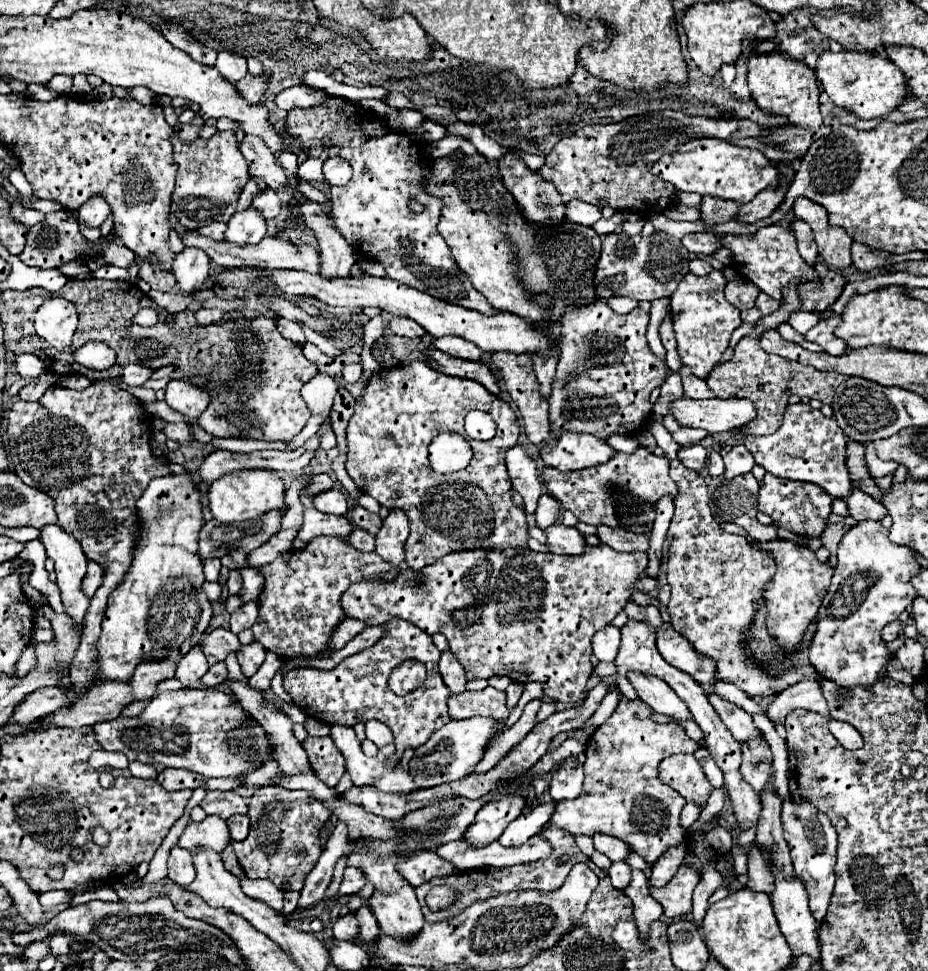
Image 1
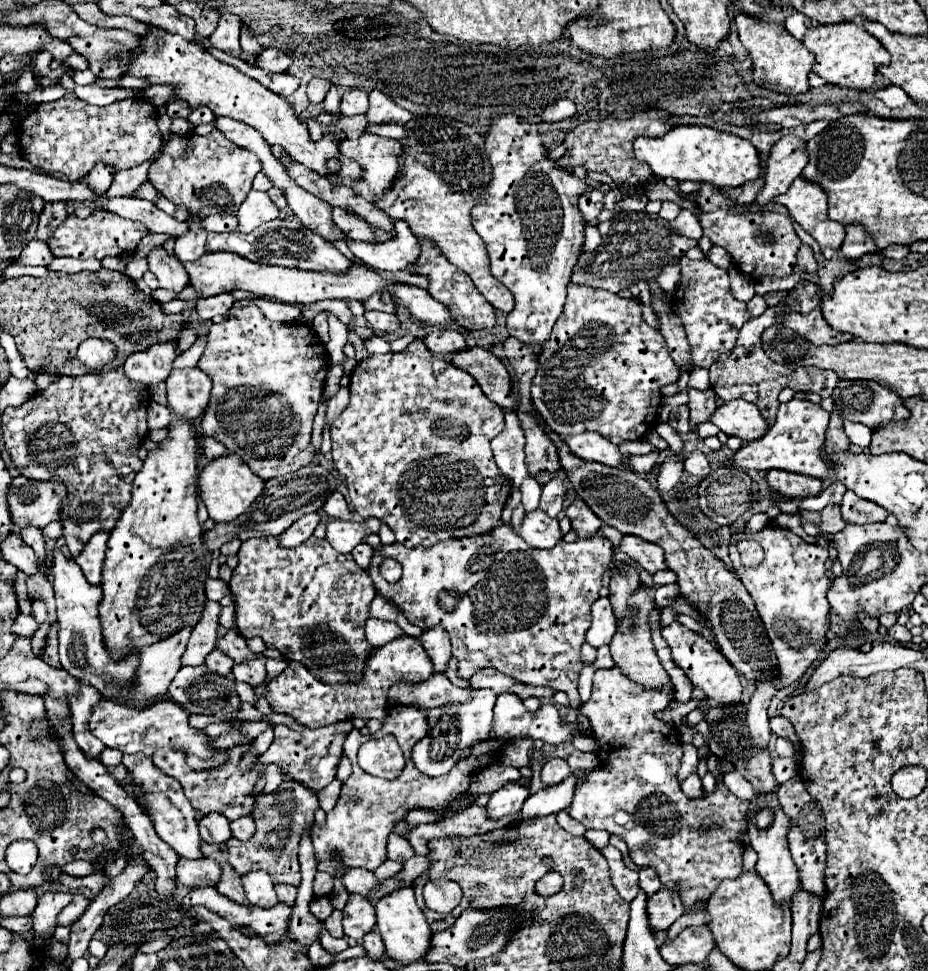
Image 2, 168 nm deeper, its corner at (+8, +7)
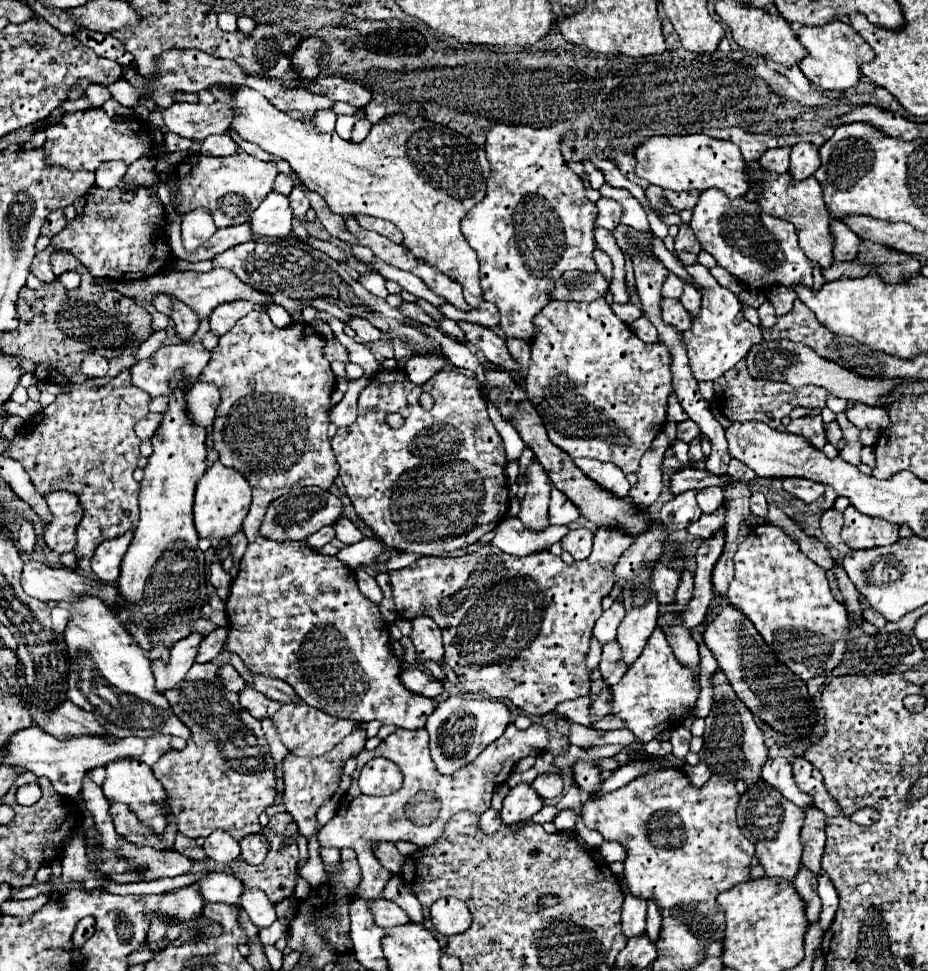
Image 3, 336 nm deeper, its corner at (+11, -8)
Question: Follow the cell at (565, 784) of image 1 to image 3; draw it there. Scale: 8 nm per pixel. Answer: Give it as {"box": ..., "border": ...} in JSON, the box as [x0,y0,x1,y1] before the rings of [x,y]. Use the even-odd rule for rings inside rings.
{"box":[532,773,562,799],"border":[[[540,773],[532,785],[542,799],[554,799],[562,795],[562,777],[558,773]]]}

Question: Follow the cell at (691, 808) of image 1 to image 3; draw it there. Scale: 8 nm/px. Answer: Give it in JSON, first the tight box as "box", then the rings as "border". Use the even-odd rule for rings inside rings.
{"box":[682,761,712,787],"border":[[[702,761],[698,765],[684,765],[682,771],[686,773],[686,777],[690,779],[690,783],[694,787],[702,787],[710,779],[710,775],[712,775],[710,767],[706,763],[702,763]]]}

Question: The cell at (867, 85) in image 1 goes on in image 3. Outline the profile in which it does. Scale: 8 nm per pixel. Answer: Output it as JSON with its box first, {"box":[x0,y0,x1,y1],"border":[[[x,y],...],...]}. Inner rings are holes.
{"box":[798,21,874,89],"border":[[[830,21],[820,27],[800,27],[798,29],[800,43],[808,49],[808,55],[802,59],[802,73],[822,89],[850,89],[860,81],[860,65],[870,63],[874,57],[872,47],[844,21]]]}

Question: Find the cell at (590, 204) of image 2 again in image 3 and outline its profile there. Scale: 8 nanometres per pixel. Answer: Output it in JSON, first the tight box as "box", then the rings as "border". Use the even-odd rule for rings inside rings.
{"box":[596,197,622,229],"border":[[[600,197],[598,203],[598,219],[596,219],[596,227],[604,227],[604,229],[614,229],[620,223],[620,215],[622,215],[622,207],[614,201],[614,199],[606,199]]]}

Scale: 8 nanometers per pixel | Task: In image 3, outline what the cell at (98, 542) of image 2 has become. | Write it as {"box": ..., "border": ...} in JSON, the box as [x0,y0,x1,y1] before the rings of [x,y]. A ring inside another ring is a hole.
{"box":[92,531,134,583],"border":[[[126,531],[124,535],[118,535],[114,539],[104,541],[94,557],[92,557],[92,573],[102,581],[102,583],[112,583],[120,575],[120,561],[124,557],[124,551],[128,549],[130,541],[134,537],[134,531]]]}

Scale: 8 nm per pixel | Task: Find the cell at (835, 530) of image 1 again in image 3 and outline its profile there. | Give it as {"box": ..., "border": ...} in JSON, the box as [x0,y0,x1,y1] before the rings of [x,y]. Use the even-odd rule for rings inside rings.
{"box":[820,509,848,553],"border":[[[830,509],[830,511],[824,511],[822,513],[822,519],[820,519],[820,529],[826,537],[826,541],[830,543],[830,547],[836,547],[838,551],[842,553],[848,553],[848,545],[842,541],[840,537],[840,529],[842,529],[842,513],[836,511],[836,509]]]}

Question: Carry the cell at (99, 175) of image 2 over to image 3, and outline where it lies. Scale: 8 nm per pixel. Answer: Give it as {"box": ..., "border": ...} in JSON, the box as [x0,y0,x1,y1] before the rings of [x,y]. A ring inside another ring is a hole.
{"box":[96,161,128,189],"border":[[[116,161],[104,163],[96,171],[96,185],[102,189],[112,189],[126,175],[126,171],[128,171],[128,163],[116,163]]]}

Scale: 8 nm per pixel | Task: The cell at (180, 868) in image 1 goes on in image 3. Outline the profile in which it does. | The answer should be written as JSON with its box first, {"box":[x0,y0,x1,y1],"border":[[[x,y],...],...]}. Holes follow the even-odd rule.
{"box":[200,873,246,903],"border":[[[208,873],[200,881],[200,891],[206,903],[238,903],[240,895],[246,891],[238,877],[226,873]]]}

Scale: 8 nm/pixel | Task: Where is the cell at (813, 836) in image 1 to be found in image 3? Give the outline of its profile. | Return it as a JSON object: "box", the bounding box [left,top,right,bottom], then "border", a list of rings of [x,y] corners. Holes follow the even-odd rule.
{"box":[802,807,826,873],"border":[[[812,807],[806,813],[804,819],[804,827],[802,827],[802,845],[804,845],[804,855],[802,855],[802,863],[814,873],[820,873],[820,859],[824,853],[824,843],[826,843],[826,835],[824,835],[824,819],[826,815]]]}

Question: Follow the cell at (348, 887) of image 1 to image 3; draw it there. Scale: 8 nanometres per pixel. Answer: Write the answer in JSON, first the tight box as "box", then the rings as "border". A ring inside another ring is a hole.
{"box":[372,899,410,929],"border":[[[374,899],[372,903],[372,913],[376,919],[376,925],[390,929],[390,927],[398,927],[404,923],[410,923],[410,917],[406,915],[406,911],[402,907],[398,907],[392,901],[386,899]]]}

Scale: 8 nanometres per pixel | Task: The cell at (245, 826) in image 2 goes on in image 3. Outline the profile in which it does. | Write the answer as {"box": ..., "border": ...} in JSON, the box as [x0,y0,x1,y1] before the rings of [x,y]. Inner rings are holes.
{"box":[242,833,268,865],"border":[[[254,833],[254,835],[246,835],[242,841],[242,859],[250,865],[260,865],[266,859],[268,853],[268,841],[264,839],[262,833]]]}

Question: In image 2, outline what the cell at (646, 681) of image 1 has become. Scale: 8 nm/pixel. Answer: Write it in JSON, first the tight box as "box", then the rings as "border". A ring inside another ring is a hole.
{"box":[609,588,671,690],"border":[[[643,588],[637,590],[635,596],[631,596],[631,606],[635,604],[637,608],[637,616],[635,620],[625,620],[619,630],[615,632],[609,648],[611,648],[611,656],[613,656],[613,662],[615,666],[627,674],[627,678],[631,678],[633,682],[637,682],[639,686],[647,688],[647,690],[659,690],[659,688],[667,688],[671,684],[671,678],[669,674],[665,672],[665,668],[661,666],[657,654],[655,654],[655,648],[653,648],[653,642],[651,642],[651,634],[649,634],[649,624],[647,624],[647,616],[649,616],[649,610],[655,606],[653,604],[653,598],[649,598],[645,594]]]}

